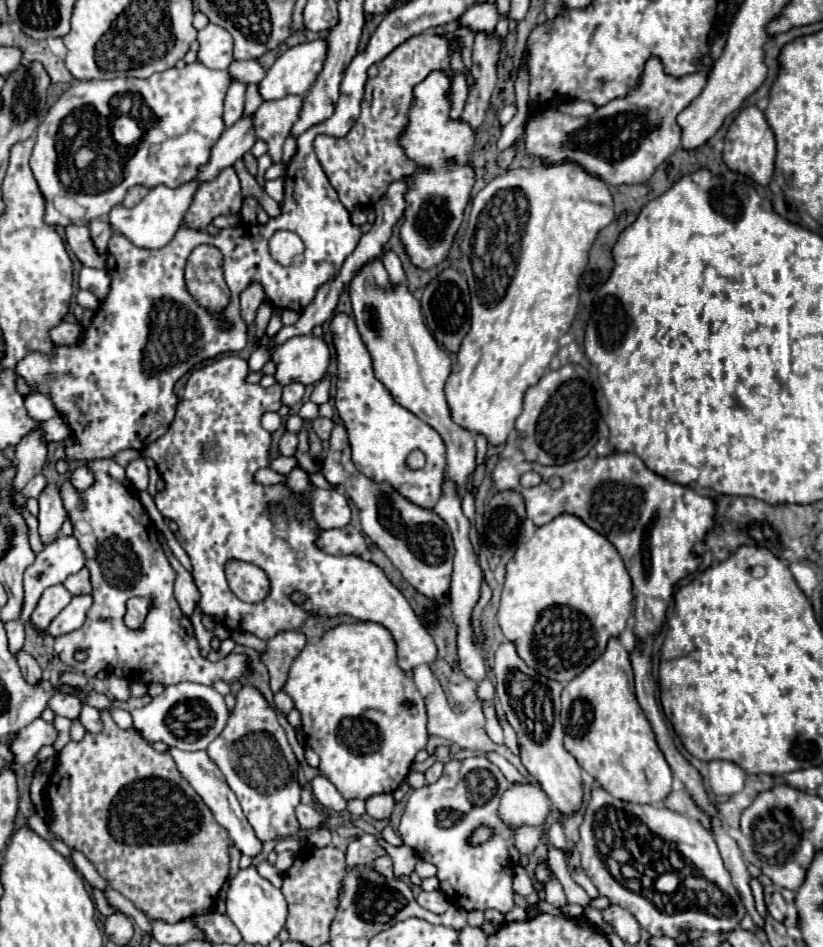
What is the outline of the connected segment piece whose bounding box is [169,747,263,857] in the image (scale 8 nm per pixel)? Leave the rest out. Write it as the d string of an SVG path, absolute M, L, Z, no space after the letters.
M169 747L169 753L171 757L175 759L177 767L179 767L179 773L191 783L191 787L201 795L201 799L207 803L207 807L213 811L213 817L217 819L217 823L221 827L225 827L225 831L229 833L229 839L231 843L243 853L243 855L249 855L249 857L257 857L263 849L263 843L257 839L253 827L249 827L249 821L245 819L243 811L241 811L241 805L237 801L237 797L233 795L233 791L229 789L225 777L221 775L219 767L209 759L209 755L205 751L179 751L175 747Z

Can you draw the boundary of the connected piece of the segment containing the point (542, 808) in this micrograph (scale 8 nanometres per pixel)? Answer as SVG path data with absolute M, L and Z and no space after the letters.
M513 783L501 795L499 803L499 817L513 829L523 825L541 827L545 825L549 811L549 799L535 783Z

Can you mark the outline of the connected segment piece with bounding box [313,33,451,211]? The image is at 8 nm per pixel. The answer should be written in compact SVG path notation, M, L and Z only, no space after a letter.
M433 33L415 35L401 47L393 49L385 59L381 59L377 67L379 75L375 79L367 79L365 83L361 115L353 129L341 139L317 135L317 139L313 141L315 155L327 179L349 211L353 211L355 207L375 205L393 181L399 181L415 171L415 163L405 157L403 149L397 145L397 137L407 125L407 111L411 105L413 87L435 69L451 73L449 45L443 37Z

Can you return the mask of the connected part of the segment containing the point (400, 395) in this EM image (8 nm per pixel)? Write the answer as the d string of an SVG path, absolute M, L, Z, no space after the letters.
M379 259L365 263L365 267L361 267L349 281L349 299L357 331L361 333L361 339L373 359L373 373L401 407L415 413L443 437L447 445L447 477L455 483L459 499L463 499L467 495L467 481L477 467L475 435L451 419L443 389L453 365L449 355L437 345L427 329L419 301L403 283L393 285L389 281L389 273Z

